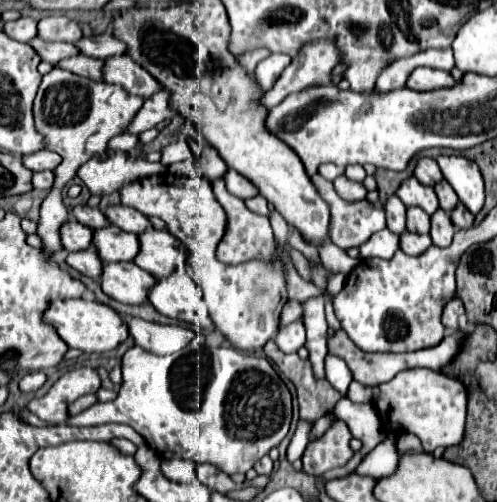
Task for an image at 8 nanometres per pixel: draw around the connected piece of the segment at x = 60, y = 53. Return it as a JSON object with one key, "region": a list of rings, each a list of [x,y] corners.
{"region":[[[38,36],[30,42],[30,46],[34,46],[34,50],[38,52],[38,56],[50,64],[58,64],[64,58],[72,58],[76,54],[80,54],[80,50],[74,44],[66,44],[66,42],[42,42]]]}

